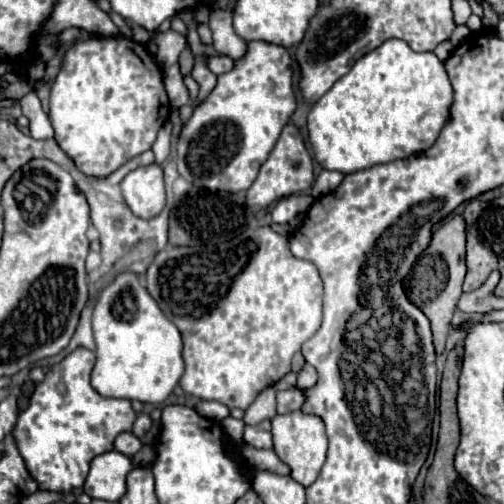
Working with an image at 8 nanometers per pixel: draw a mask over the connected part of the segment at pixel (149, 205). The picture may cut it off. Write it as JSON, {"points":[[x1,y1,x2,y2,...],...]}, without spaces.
{"points":[[157,164,141,166,121,180,127,206,139,218,153,218,165,208,163,170]]}

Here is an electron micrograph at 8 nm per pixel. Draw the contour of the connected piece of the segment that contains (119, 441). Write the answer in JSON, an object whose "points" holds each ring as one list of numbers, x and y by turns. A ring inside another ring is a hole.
{"points":[[123,432,115,438,115,450,125,456,133,456,135,452,139,452,141,446,143,446,141,440,137,436,133,436,131,432]]}

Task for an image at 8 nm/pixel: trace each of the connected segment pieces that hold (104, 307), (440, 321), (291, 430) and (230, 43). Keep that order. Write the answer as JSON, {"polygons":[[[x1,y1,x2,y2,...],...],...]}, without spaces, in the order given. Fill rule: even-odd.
{"polygons":[[[119,274,101,292,93,310,93,334,97,344,97,362,91,372,91,386,101,396,161,404,185,372,181,358,181,334,161,308,157,308,157,302,149,296,149,292,145,292,137,274]],[[451,216,441,224,439,230,435,230,431,246,419,256,417,264,413,266,409,280,405,282,407,298,421,308,421,312,429,318,431,330,433,330,433,344,435,352,441,354,445,350,445,340,451,328,453,312,457,310,457,302,461,298,461,284,465,278,465,220,461,216]],[[297,410,283,416,275,416,271,422,273,422,273,448,277,456,291,468,291,478,295,482,299,482,305,488,311,486,319,478,319,472,327,456,327,434,323,420,319,416,309,416]],[[213,10,211,18,209,18,209,26,213,30,213,48,219,54,225,54,233,60,241,58,245,54,245,40,241,36,237,36,237,32,233,30,233,14,232,10]]]}

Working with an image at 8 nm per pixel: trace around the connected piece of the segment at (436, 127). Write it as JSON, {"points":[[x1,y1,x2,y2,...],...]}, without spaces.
{"points":[[387,40,357,60,357,64,353,64,353,68,313,104,307,118,307,128,315,160,325,170,349,174,373,164,389,164,393,160,425,152,435,144,439,132,451,120,451,104,453,88,445,74,443,62,433,52,413,52,403,40]]}

